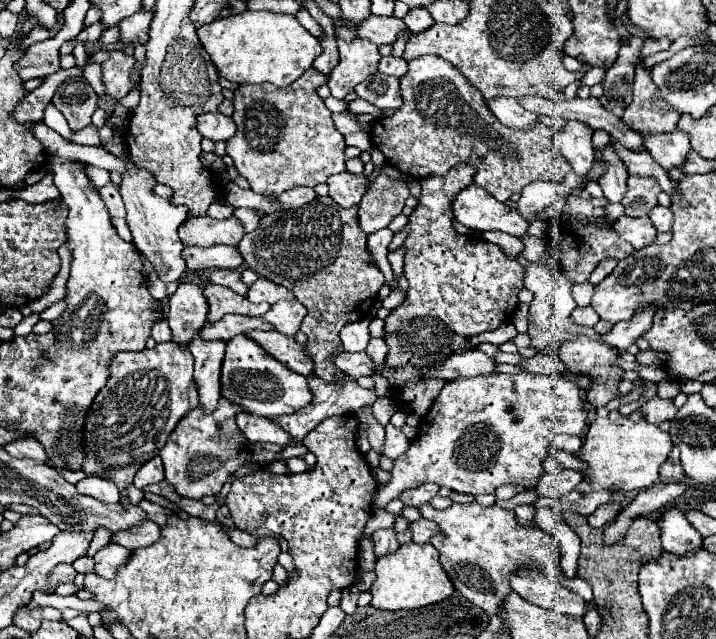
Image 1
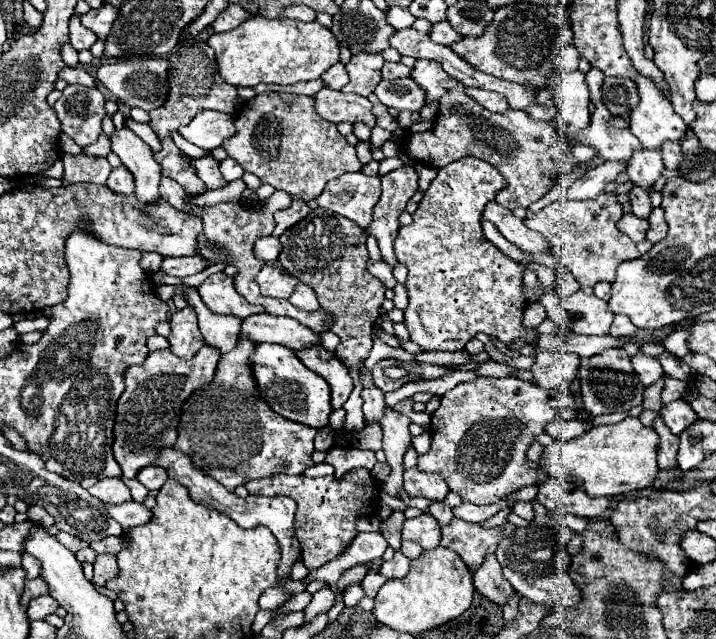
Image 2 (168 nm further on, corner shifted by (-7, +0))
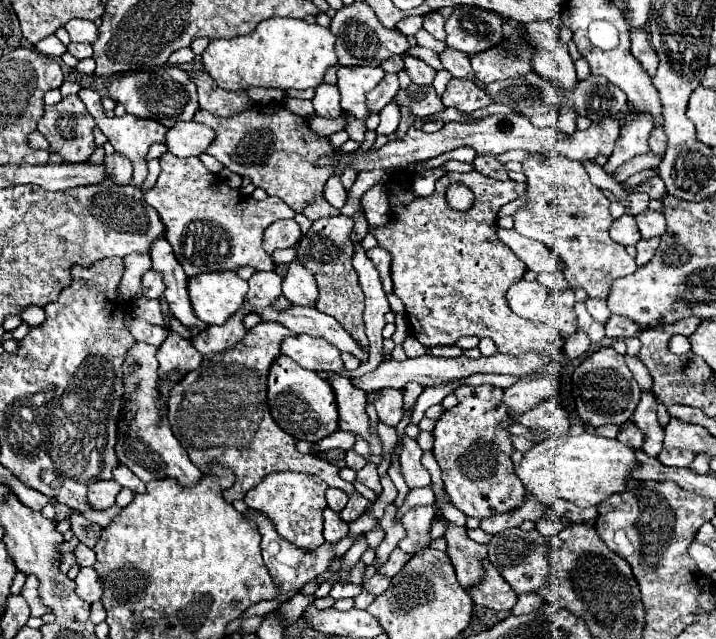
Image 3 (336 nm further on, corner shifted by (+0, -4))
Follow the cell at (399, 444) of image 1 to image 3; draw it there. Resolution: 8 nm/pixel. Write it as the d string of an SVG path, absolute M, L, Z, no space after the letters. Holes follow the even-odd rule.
M383 389L381 395L375 401L375 409L379 415L379 421L397 427L397 423L403 419L403 397L397 389Z

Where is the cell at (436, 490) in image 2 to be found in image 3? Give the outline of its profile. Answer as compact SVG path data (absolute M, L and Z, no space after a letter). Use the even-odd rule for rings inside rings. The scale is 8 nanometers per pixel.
M405 435L403 437L403 451L399 455L399 463L401 463L403 479L409 485L409 489L427 487L431 483L429 471L421 465L421 455L423 455L423 451L419 449L417 441Z

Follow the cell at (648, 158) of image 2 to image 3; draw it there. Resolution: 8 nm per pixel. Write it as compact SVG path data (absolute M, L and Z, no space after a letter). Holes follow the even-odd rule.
M629 111L625 113L625 121L621 127L621 135L615 143L615 151L605 163L605 171L613 173L621 163L627 163L635 155L649 153L649 133L653 129L653 121L649 115L631 115Z

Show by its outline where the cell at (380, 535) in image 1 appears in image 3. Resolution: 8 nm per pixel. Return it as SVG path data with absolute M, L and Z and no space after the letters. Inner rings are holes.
M375 573L375 575L367 581L367 589L369 589L373 595L381 595L389 585L391 585L391 577L381 575L381 573Z

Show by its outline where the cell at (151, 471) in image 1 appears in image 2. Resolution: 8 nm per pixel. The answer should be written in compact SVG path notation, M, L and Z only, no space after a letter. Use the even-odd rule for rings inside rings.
M148 465L148 467L144 467L144 469L140 469L140 471L138 471L136 479L138 479L146 489L150 489L150 491L152 491L152 489L160 489L160 487L164 485L164 481L168 479L168 475L166 475L166 471L164 471L164 469Z

